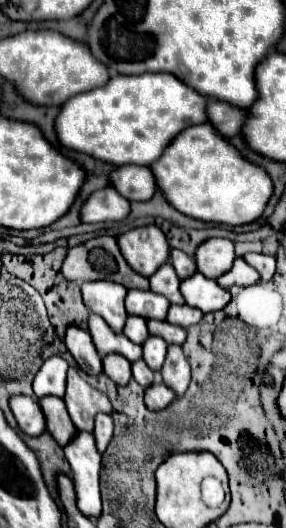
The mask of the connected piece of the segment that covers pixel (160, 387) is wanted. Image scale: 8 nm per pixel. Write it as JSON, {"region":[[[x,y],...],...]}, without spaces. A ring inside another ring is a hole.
{"region":[[[163,382],[161,384],[151,384],[145,390],[145,404],[151,410],[163,410],[173,400],[175,400],[175,392],[167,384],[163,384]]]}

